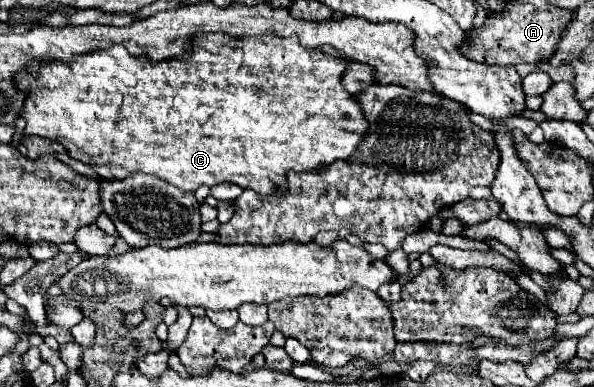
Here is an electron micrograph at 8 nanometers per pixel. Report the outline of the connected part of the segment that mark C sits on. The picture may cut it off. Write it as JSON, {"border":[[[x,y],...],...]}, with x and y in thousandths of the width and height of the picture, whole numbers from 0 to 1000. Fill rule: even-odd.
{"border":[[[343,85],[343,90],[327,96],[327,137],[313,137],[300,152],[283,152],[273,163],[256,163],[246,147],[222,147],[212,137],[209,121],[189,116],[178,132],[135,142],[118,168],[108,168],[98,158],[74,163],[67,173],[64,199],[34,189],[30,230],[51,240],[40,266],[40,287],[37,287],[37,307],[44,307],[44,318],[47,318],[40,344],[104,370],[121,411],[138,416],[141,426],[155,432],[165,447],[165,457],[175,468],[209,463],[209,457],[236,442],[236,447],[263,452],[310,494],[330,494],[337,478],[360,483],[367,473],[394,473],[394,478],[404,478],[407,488],[424,488],[438,504],[458,504],[461,494],[478,499],[485,442],[498,442],[498,447],[539,442],[542,432],[549,432],[569,411],[586,416],[593,406],[593,395],[603,385],[603,375],[609,370],[613,349],[620,344],[620,313],[616,313],[599,251],[593,240],[586,240],[576,220],[576,194],[582,183],[582,168],[586,168],[586,152],[549,142],[539,127],[508,121],[502,96],[475,101],[475,96],[444,90],[444,96],[394,101],[377,85]]]}

